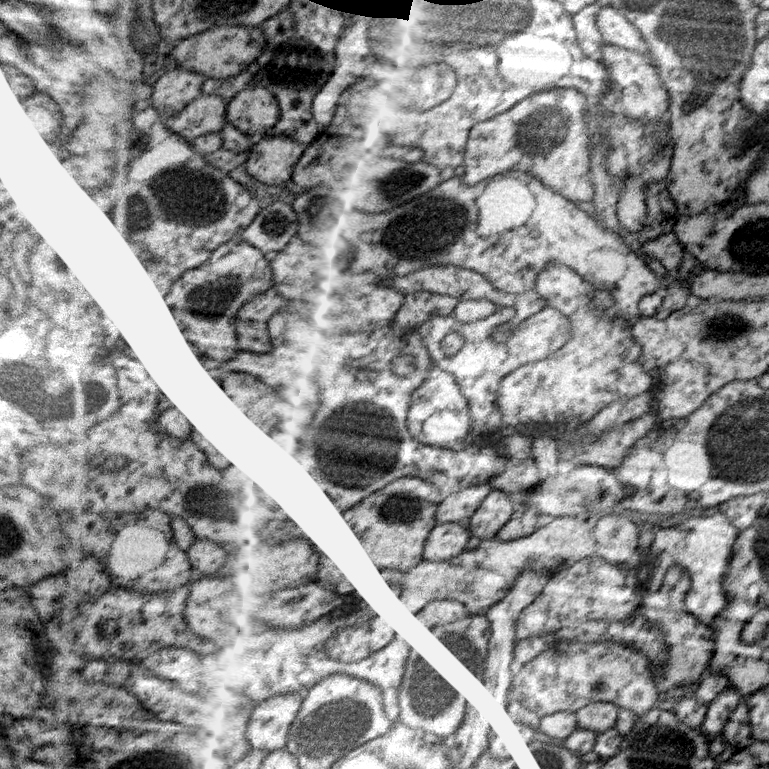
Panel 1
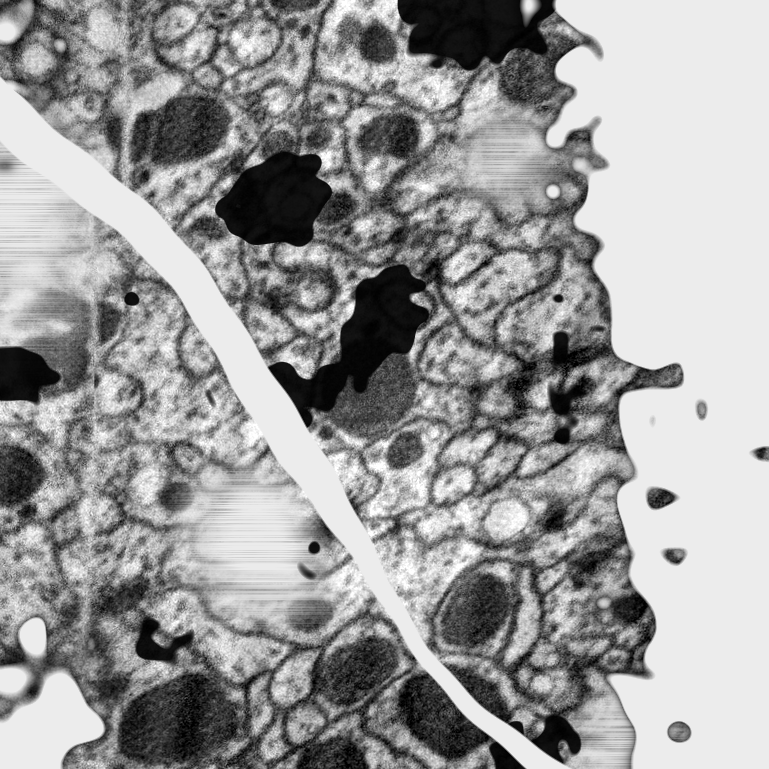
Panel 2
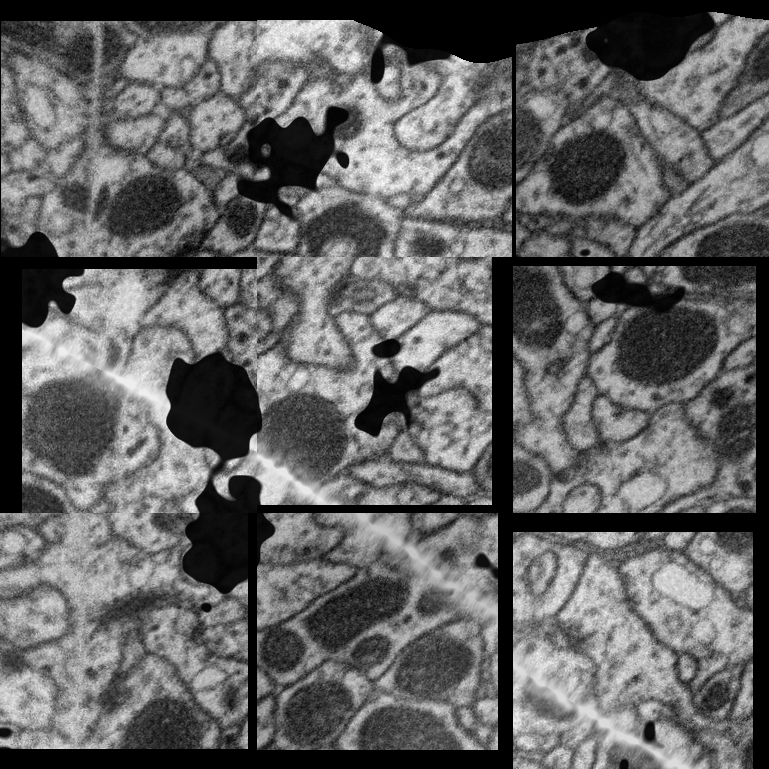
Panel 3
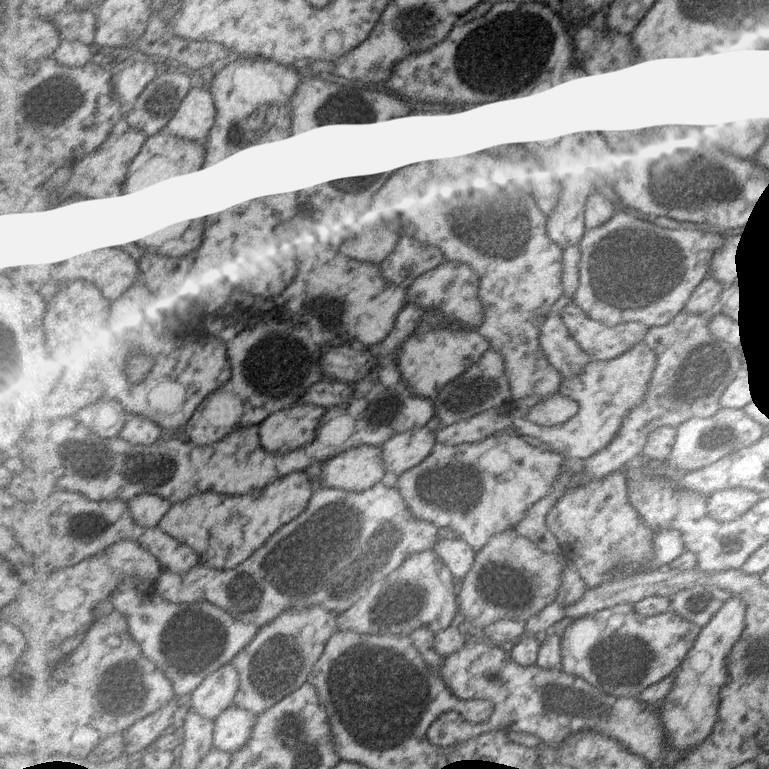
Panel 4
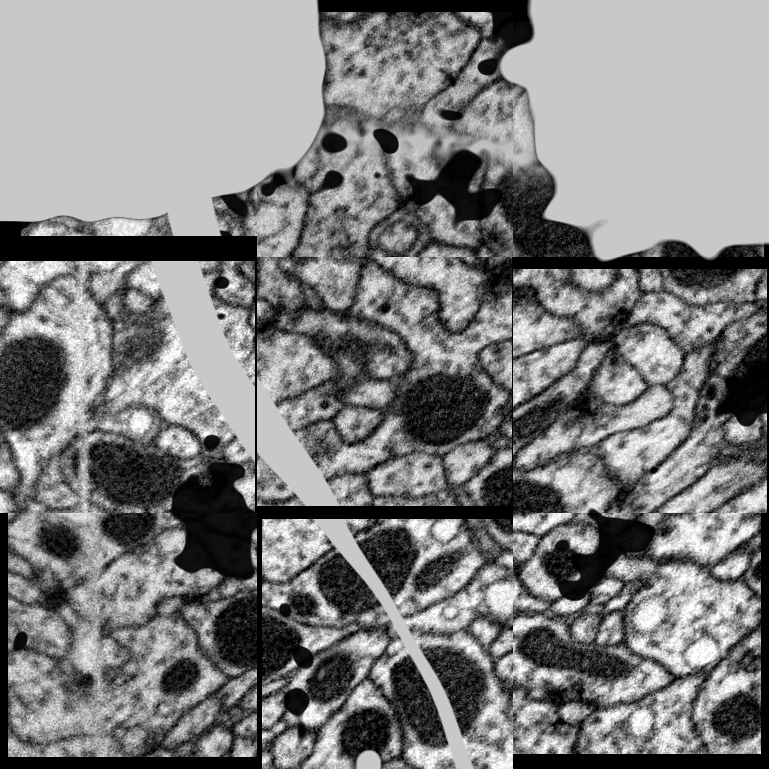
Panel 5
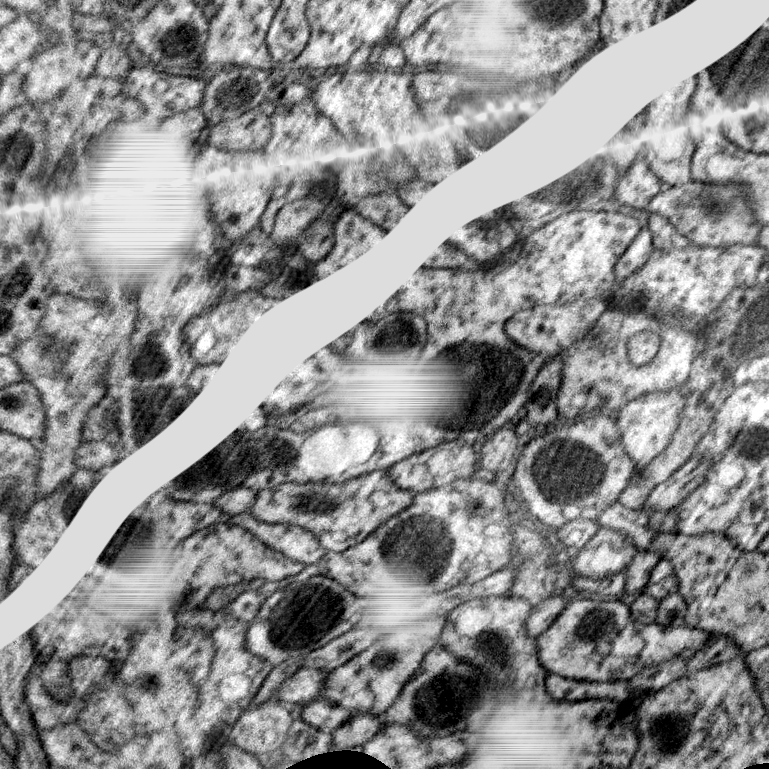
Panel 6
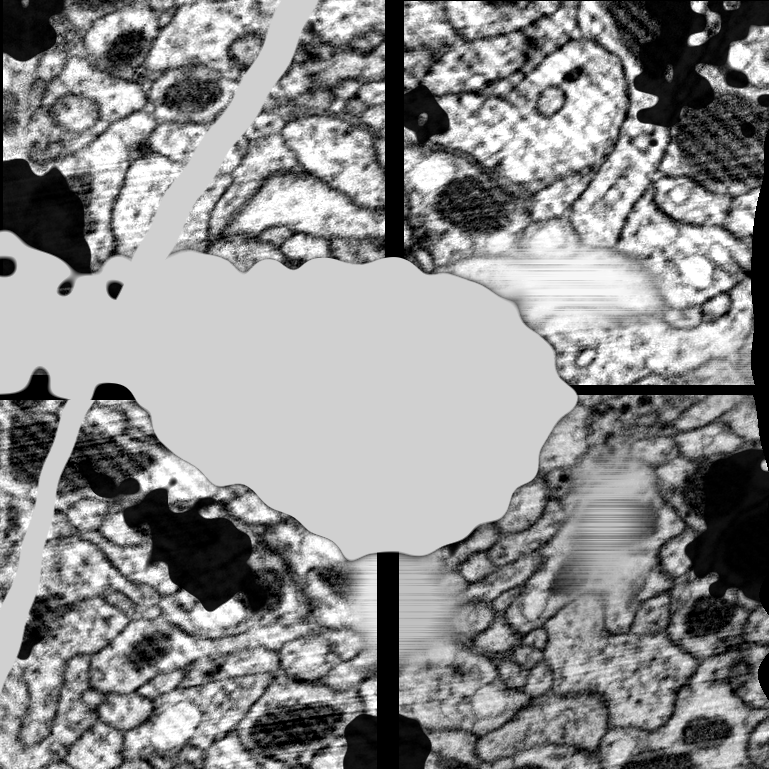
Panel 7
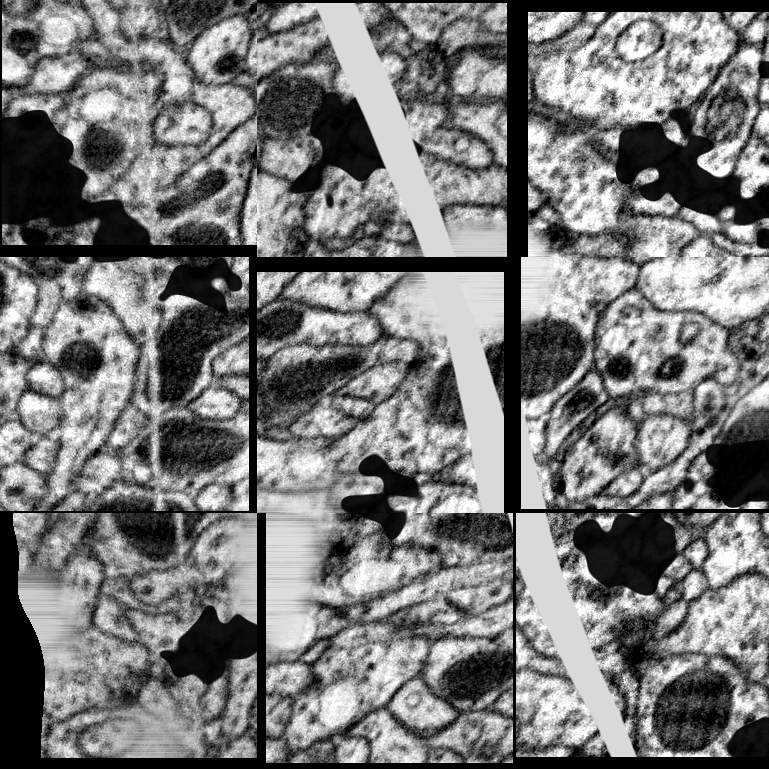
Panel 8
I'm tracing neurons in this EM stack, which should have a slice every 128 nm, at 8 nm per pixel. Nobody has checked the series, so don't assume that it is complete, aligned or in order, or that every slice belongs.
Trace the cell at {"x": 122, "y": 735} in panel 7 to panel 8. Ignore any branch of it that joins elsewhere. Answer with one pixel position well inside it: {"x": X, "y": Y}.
{"x": 270, "y": 718}

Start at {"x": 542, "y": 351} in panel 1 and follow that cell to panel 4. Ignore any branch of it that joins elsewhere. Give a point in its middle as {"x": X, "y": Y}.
{"x": 414, "y": 258}

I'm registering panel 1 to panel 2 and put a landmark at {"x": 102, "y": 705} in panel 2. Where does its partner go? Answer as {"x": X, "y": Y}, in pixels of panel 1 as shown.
{"x": 79, "y": 767}

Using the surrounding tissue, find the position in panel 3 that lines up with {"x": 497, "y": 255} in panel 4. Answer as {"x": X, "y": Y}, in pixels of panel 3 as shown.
{"x": 527, "y": 340}

